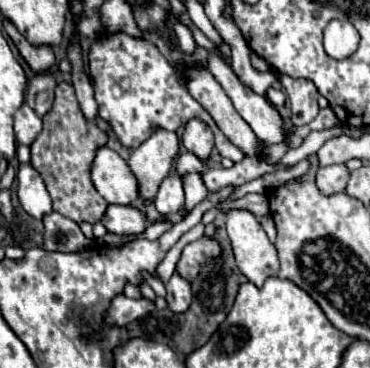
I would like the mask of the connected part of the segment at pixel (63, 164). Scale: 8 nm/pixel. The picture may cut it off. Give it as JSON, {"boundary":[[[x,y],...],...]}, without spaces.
{"boundary":[[[58,83],[56,99],[52,109],[44,115],[44,129],[30,145],[32,149],[32,165],[42,175],[46,189],[52,197],[54,211],[64,217],[82,223],[100,221],[108,203],[98,195],[90,181],[90,157],[94,157],[94,149],[106,143],[106,133],[98,129],[94,121],[86,121],[82,111],[78,109],[78,101],[74,95],[74,87],[70,83]]]}

